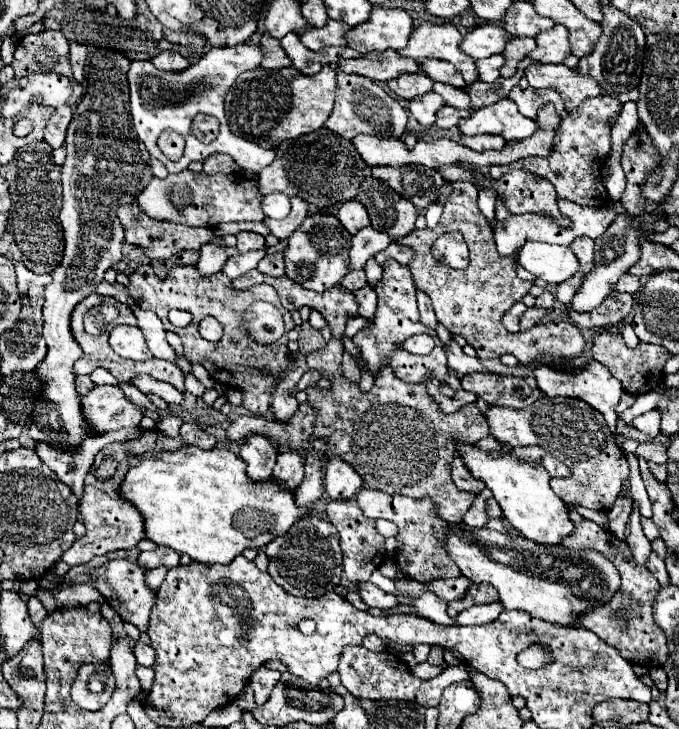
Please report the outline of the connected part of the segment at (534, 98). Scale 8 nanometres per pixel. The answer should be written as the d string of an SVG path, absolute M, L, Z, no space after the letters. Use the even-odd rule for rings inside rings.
M514 86L512 92L510 92L510 98L518 104L518 110L520 110L524 116L528 116L528 118L534 118L536 112L538 112L538 108L544 106L546 102L554 102L554 106L560 108L560 110L558 110L560 116L566 114L566 110L562 112L562 98L560 98L556 92L552 92L552 90L538 90L538 88L520 90L518 86Z

